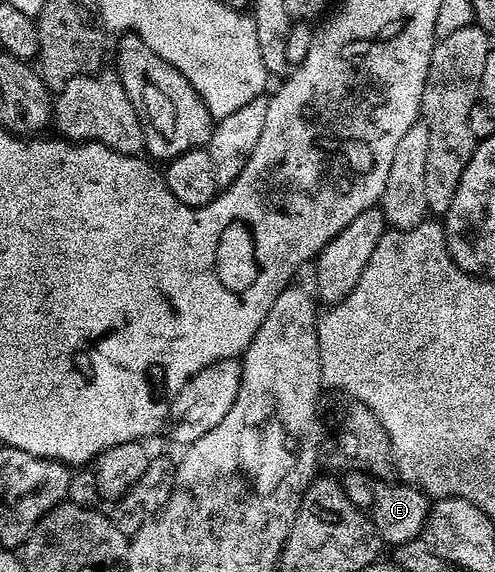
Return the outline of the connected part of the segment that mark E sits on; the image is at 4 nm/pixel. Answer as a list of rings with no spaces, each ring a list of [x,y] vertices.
[[[347,469],[340,481],[348,500],[356,504],[356,508],[376,528],[378,537],[387,547],[397,548],[405,542],[412,542],[423,537],[426,528],[426,517],[430,514],[431,499],[415,486],[391,484],[384,478],[373,478],[363,470]]]

